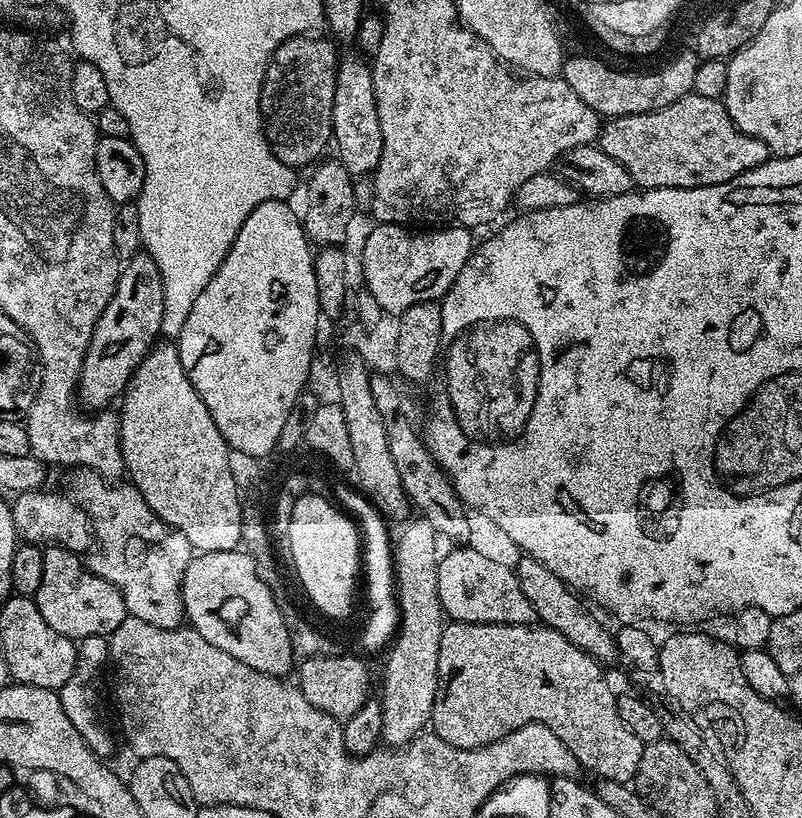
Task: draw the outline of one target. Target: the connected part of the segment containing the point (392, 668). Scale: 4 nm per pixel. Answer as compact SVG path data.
M412 518L403 525L400 537L394 540L394 581L396 598L400 607L400 624L387 649L388 661L384 664L384 677L380 680L378 699L382 706L382 740L388 746L403 746L429 727L438 690L438 650L446 617L438 598L438 537L434 526L423 518Z

